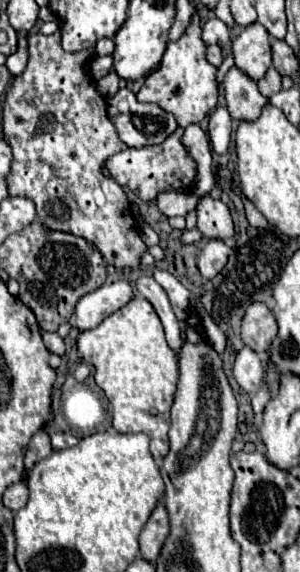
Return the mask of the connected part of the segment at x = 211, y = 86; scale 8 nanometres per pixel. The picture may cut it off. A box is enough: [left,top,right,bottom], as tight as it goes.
[137,16,217,128]

